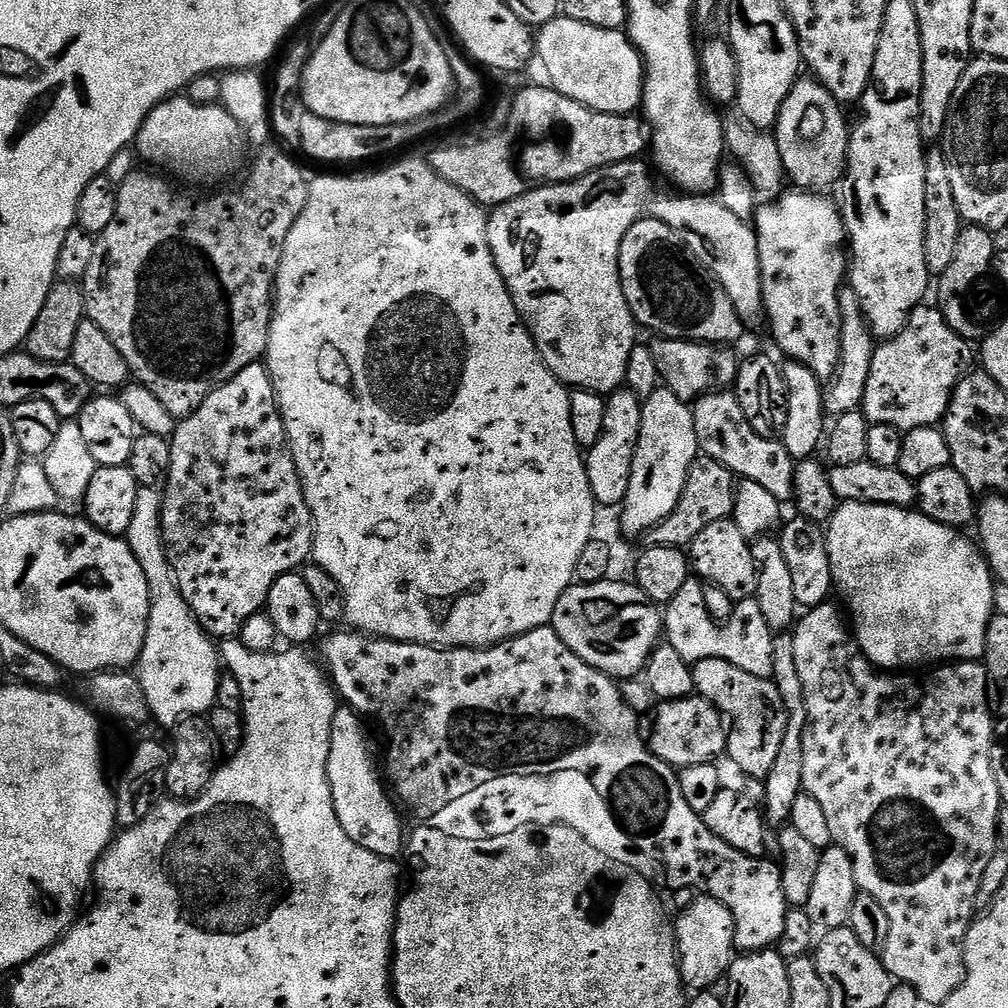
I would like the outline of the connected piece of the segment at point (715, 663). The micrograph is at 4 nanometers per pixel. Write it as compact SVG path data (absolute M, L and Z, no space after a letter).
M706 658L702 662L692 665L694 674L694 686L696 692L703 699L709 700L715 708L730 721L728 728L727 759L736 763L736 768L750 779L765 780L778 758L778 750L782 750L782 738L786 738L786 726L788 725L788 711L782 702L782 694L778 694L778 686L775 679L757 678L746 670L726 662L722 658Z

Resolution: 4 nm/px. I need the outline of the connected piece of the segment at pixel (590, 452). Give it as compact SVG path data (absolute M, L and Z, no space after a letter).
M617 390L607 397L606 422L602 422L602 438L593 448L587 449L586 463L588 465L588 481L590 490L594 494L597 505L615 509L623 505L626 498L626 490L630 490L630 474L634 466L634 454L638 446L640 437L640 427L642 426L642 401L633 392L627 390Z

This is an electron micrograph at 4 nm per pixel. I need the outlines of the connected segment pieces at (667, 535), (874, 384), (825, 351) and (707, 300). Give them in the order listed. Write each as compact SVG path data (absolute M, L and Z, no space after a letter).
M701 455L688 471L688 481L682 490L678 506L674 506L670 515L654 529L655 543L665 544L671 548L684 548L691 545L692 540L698 538L702 530L706 530L706 526L729 519L736 501L737 483L737 477L733 476L726 466L714 462L709 456Z
M921 306L915 308L906 322L906 326L897 336L889 336L884 344L875 349L870 362L870 378L866 378L866 394L862 411L869 424L885 424L899 428L906 433L922 426L936 426L948 413L950 398L962 377L968 375L974 364L974 348L964 340L946 322L939 307Z
M785 190L776 200L761 203L756 212L756 220L754 219L758 262L762 274L764 316L772 327L772 336L788 360L796 360L802 366L814 370L814 374L822 382L831 381L836 374L836 367L840 365L840 290L845 287L846 277L850 272L850 260L846 255L844 217L837 201L835 204L834 201L827 200L828 198L827 195L807 190Z
M641 218L634 226L630 226L630 230L626 230L620 247L620 281L637 325L641 329L649 328L656 332L652 334L657 337L732 346L746 331L738 310L734 310L734 302L730 302L730 294L726 294L726 290L714 279L708 267L684 245L683 235L661 220Z

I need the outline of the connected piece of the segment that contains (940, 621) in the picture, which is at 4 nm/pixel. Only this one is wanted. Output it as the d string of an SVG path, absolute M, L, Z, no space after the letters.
M853 500L841 503L836 509L836 513L826 525L826 535L828 538L828 553L830 554L830 570L832 571L832 582L835 591L840 592L844 599L843 607L848 607L847 615L852 615L850 624L851 631L856 637L856 644L862 650L871 664L876 665L881 670L916 670L919 664L924 666L936 666L941 662L959 662L962 660L979 661L984 655L984 643L986 642L986 630L993 618L992 607L994 606L994 590L997 581L994 579L988 561L984 559L984 553L980 551L975 543L972 544L957 529L947 528L944 524L934 522L926 518L911 507L895 508L894 506L882 506L881 504L863 504Z

